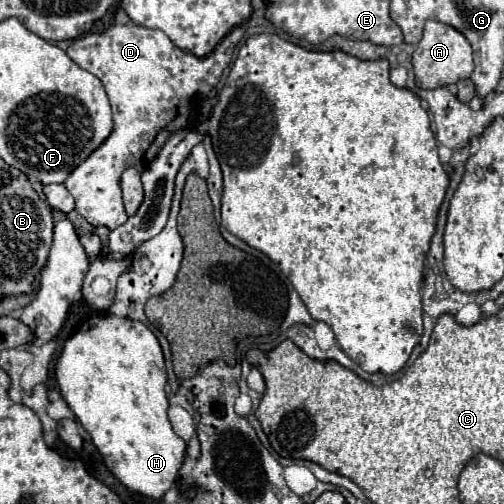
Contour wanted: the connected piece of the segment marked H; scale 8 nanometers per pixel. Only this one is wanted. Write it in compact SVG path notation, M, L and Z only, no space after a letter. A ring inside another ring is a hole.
M107 313L93 315L71 339L65 341L65 347L57 359L57 383L61 397L91 435L93 445L103 455L105 465L127 489L161 501L169 489L179 487L179 469L183 465L187 445L173 431L167 419L167 371L161 345L153 331L149 331L141 321L131 321L127 317L121 319Z

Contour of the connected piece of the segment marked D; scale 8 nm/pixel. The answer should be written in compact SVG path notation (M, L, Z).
M119 9L113 27L102 33L88 33L71 43L67 55L81 69L99 77L107 91L115 121L115 129L107 141L65 181L65 187L75 197L75 209L93 227L105 225L115 229L127 221L119 185L123 169L133 165L147 167L173 131L192 126L199 120L194 114L193 102L200 96L205 97L204 93L219 83L223 69L231 63L233 51L243 35L245 29L235 27L211 55L195 57L193 53L175 47L163 31L133 25L127 13Z

